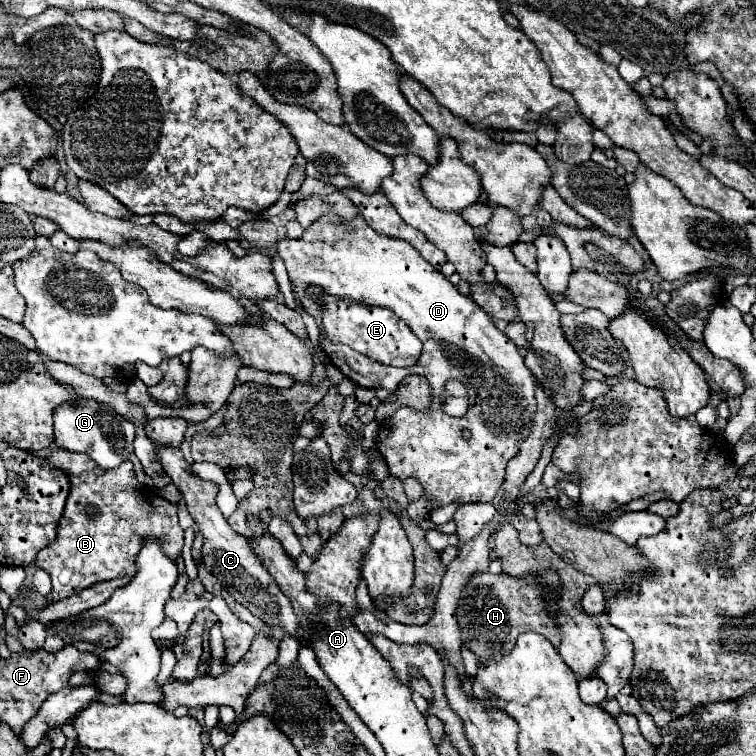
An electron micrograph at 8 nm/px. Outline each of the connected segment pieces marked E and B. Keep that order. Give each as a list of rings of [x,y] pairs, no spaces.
[[[308,288],[308,294],[316,296],[316,300],[320,302],[322,332],[326,340],[334,344],[348,344],[360,354],[366,354],[390,366],[416,364],[420,350],[422,350],[422,342],[412,334],[412,330],[408,330],[408,326],[394,312],[386,308],[374,308],[374,306],[368,306],[349,298],[328,296],[328,294],[322,294],[318,288]]]
[[[62,448],[52,450],[48,464],[60,468],[70,478],[70,494],[58,524],[58,536],[48,550],[40,550],[36,566],[52,578],[48,600],[64,600],[84,588],[112,578],[134,576],[134,558],[140,550],[142,536],[164,540],[164,552],[178,558],[184,544],[184,532],[178,526],[178,508],[158,494],[142,494],[144,486],[136,480],[130,460],[118,468],[98,468],[86,454],[72,454]]]

